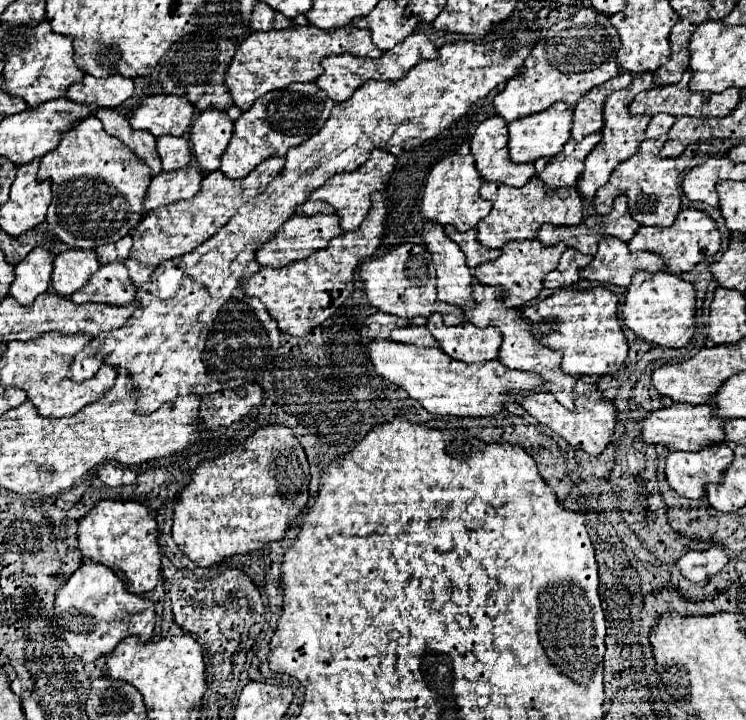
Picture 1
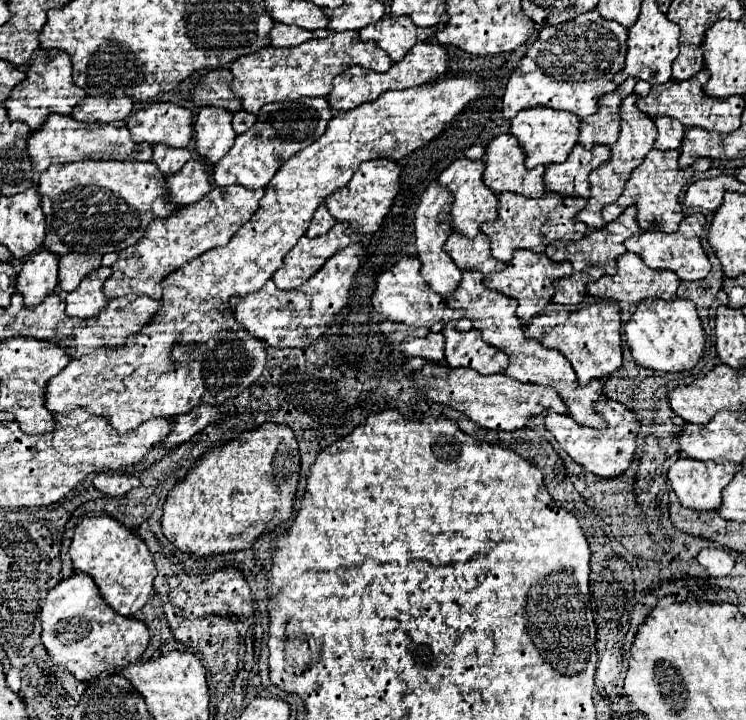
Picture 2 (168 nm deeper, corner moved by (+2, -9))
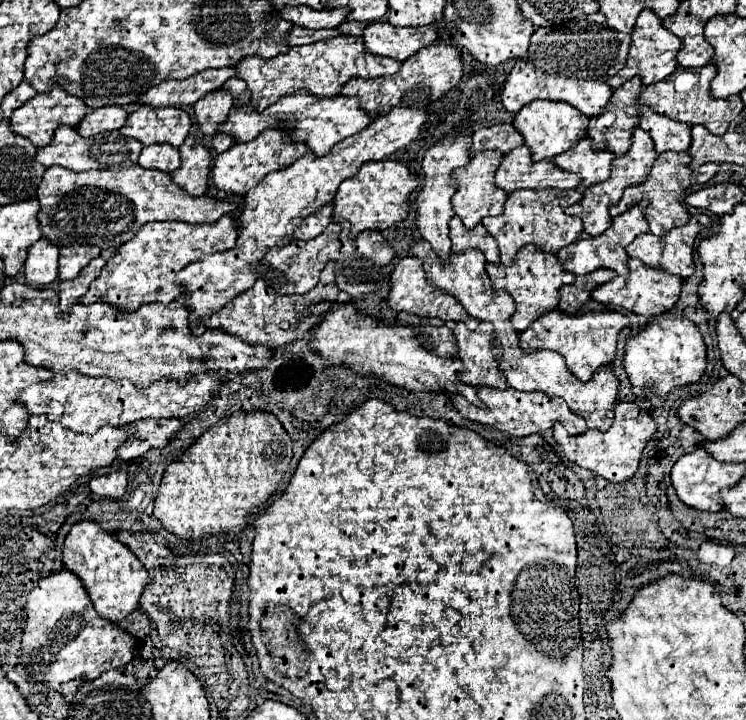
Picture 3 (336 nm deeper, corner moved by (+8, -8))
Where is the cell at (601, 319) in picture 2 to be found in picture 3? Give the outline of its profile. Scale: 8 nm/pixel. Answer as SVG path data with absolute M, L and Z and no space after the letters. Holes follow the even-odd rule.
M593 310L585 314L547 312L545 316L531 322L527 330L519 334L523 350L553 350L567 360L567 368L583 382L587 382L597 368L607 366L615 358L617 336L629 324L629 318L615 310Z

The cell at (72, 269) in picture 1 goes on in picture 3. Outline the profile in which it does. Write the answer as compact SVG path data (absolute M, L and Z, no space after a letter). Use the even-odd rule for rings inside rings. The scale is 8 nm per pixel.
M77 244L62 246L59 255L59 280L73 280L89 260L99 256L99 248L90 244Z

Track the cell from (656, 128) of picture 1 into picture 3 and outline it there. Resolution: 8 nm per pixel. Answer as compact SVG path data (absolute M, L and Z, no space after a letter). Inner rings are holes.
M647 106L639 108L639 126L649 132L649 136L655 142L655 150L657 154L667 152L667 150L675 150L675 152L683 152L689 148L691 144L691 126L683 124L683 122L675 122L667 116L659 116L657 112L653 112Z

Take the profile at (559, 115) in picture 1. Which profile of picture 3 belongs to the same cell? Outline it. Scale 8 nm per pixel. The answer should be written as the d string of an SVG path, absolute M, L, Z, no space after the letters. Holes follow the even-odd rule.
M535 100L525 104L513 120L515 130L523 136L525 144L531 148L533 162L551 160L553 156L573 148L585 136L587 124L589 124L589 116L581 114L577 108L565 102L551 102L551 100Z

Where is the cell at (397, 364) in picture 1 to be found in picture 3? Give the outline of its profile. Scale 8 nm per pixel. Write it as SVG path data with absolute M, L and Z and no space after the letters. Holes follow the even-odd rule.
M483 386L483 388L477 388L477 396L481 398L481 408L469 404L461 394L447 394L447 396L453 402L453 406L461 412L463 418L499 428L501 432L507 432L511 436L537 434L537 432L551 428L555 422L561 422L569 434L579 434L579 432L587 430L585 420L581 416L573 414L563 398L553 398L543 392L519 392L515 388L505 388L505 390L497 388L495 390L491 386Z

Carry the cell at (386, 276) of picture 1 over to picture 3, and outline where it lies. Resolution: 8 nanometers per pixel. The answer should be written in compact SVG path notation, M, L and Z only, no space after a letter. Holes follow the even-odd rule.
M407 256L403 258L391 272L391 290L387 294L387 306L395 312L407 312L407 314L415 314L419 318L441 318L441 320L451 320L454 322L465 321L469 315L466 310L453 310L455 304L459 304L453 296L433 288L427 284L425 280L425 272L423 272L423 262L415 256Z

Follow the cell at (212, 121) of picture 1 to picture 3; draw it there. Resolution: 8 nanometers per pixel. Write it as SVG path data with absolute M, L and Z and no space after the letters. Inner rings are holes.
M213 90L205 94L193 106L197 122L199 122L199 130L205 136L213 138L223 126L223 122L227 120L227 114L231 112L231 108L233 108L233 96L229 96L229 92Z

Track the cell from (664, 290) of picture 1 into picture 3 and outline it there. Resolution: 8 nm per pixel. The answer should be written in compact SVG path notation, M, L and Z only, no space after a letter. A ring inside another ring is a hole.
M665 312L627 338L623 366L633 384L633 394L639 400L647 400L651 404L647 408L657 408L663 404L665 394L669 394L675 386L699 382L707 366L705 342L691 320Z

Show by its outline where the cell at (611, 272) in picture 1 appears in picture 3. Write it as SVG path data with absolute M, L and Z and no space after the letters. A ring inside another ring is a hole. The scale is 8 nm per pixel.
M629 258L627 266L629 266L629 274L627 276L615 276L615 280L609 280L607 284L601 284L599 288L595 288L591 292L591 298L595 302L601 302L601 304L613 304L613 306L627 308L627 310L631 310L635 314L641 314L645 318L661 314L661 312L667 312L677 302L683 278L667 274L663 270L647 268L635 258Z

